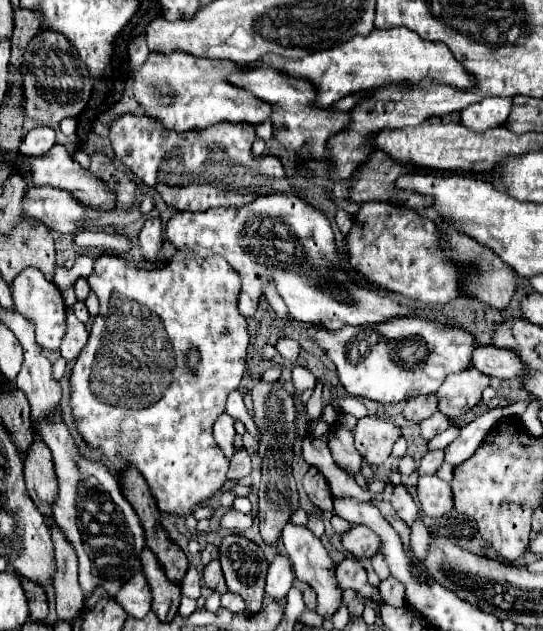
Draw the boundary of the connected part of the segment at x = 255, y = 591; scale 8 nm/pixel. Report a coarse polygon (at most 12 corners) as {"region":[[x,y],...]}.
{"region":[[245,536],[219,544],[227,588],[259,612],[265,598],[267,560]]}

